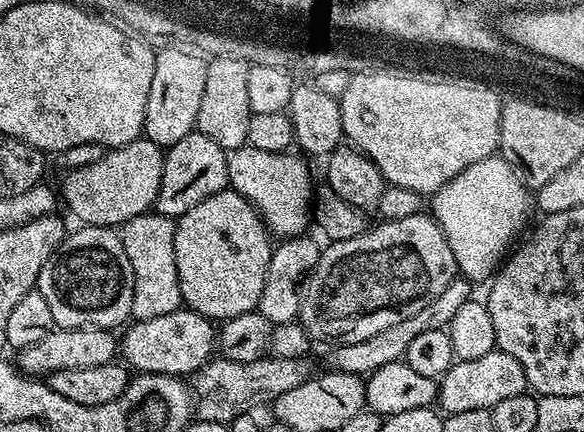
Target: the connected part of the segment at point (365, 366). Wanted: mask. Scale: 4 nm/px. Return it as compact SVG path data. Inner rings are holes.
M463 276L452 279L450 284L446 284L444 291L438 295L438 300L430 300L426 308L414 312L414 316L406 316L406 320L398 320L398 324L390 324L390 328L382 328L382 332L377 332L375 336L370 336L370 340L358 340L354 344L345 342L333 345L328 354L329 367L332 370L341 370L347 374L358 374L367 376L373 374L378 368L386 364L394 364L403 359L406 348L410 348L410 343L414 341L422 332L434 332L443 330L454 320L455 314L460 311L462 304L473 301L473 283Z

